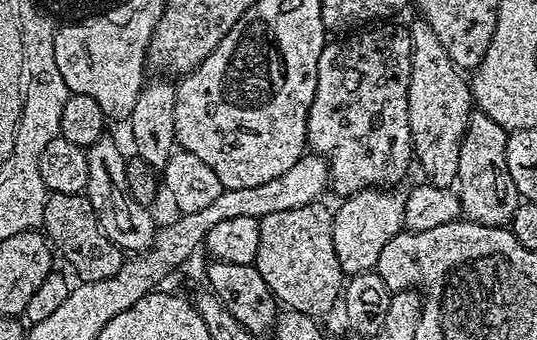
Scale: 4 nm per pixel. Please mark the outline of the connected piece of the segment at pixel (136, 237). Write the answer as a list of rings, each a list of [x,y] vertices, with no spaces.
[[[108,137],[96,140],[94,144],[86,148],[89,161],[89,181],[87,182],[87,200],[93,205],[93,209],[99,218],[99,224],[103,231],[125,253],[142,253],[150,247],[155,240],[157,222],[150,214],[148,208],[143,207],[129,193],[129,185],[125,181],[125,165],[128,156]]]

